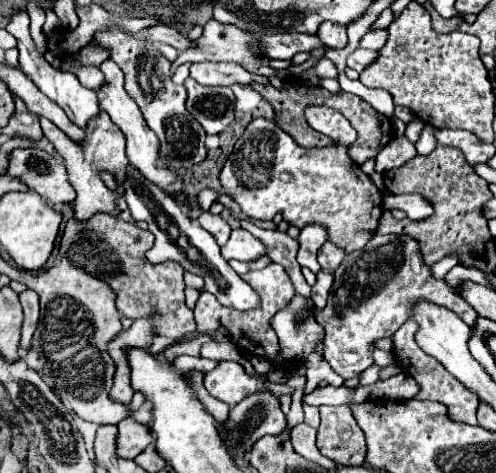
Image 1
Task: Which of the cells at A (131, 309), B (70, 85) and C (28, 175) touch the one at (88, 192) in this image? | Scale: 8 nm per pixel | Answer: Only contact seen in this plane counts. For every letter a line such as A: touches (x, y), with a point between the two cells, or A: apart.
A: touches (95, 213)
B: touches (91, 120)
C: touches (67, 172)

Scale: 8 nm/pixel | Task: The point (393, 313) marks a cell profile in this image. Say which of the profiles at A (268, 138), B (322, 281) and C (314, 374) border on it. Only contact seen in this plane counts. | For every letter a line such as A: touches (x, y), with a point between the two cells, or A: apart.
A: touches (362, 247)
B: touches (328, 294)
C: touches (332, 369)

